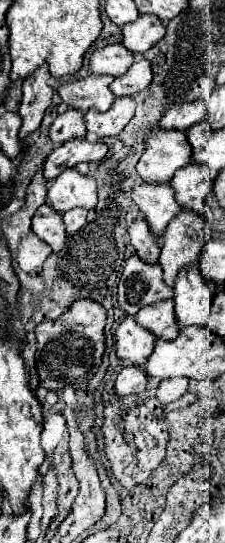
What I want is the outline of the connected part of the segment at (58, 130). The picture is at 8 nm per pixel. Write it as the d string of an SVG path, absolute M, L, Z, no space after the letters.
M65 110L63 114L59 114L55 118L55 122L49 126L49 138L55 144L63 144L67 140L73 138L81 138L85 136L85 120L83 120L83 112L79 110Z

